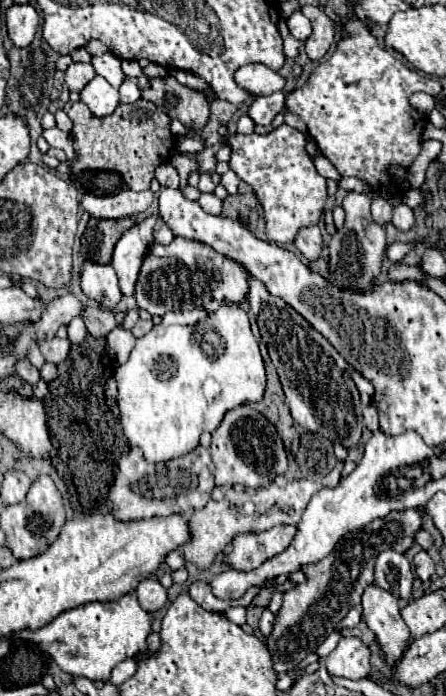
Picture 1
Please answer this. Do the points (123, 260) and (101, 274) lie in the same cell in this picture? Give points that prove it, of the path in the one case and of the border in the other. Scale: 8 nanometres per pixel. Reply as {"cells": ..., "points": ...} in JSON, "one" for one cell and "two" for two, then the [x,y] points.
{"cells":"two","points":[[111,264],[112,267],[114,267],[115,269],[119,281],[119,286],[122,290],[123,295]]}

